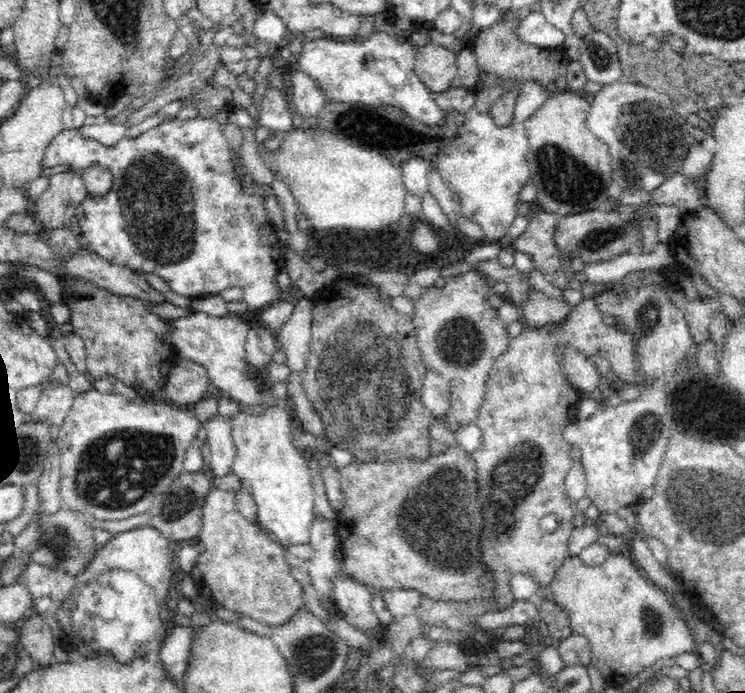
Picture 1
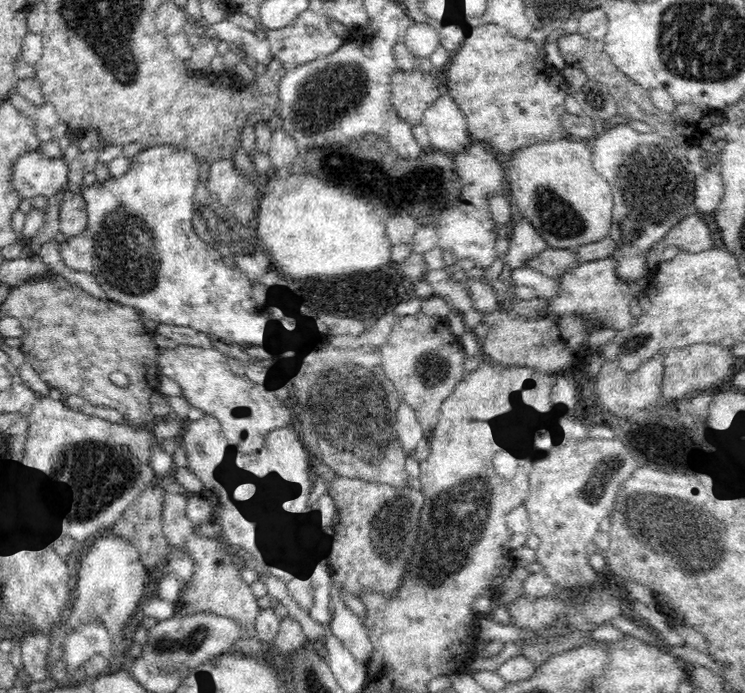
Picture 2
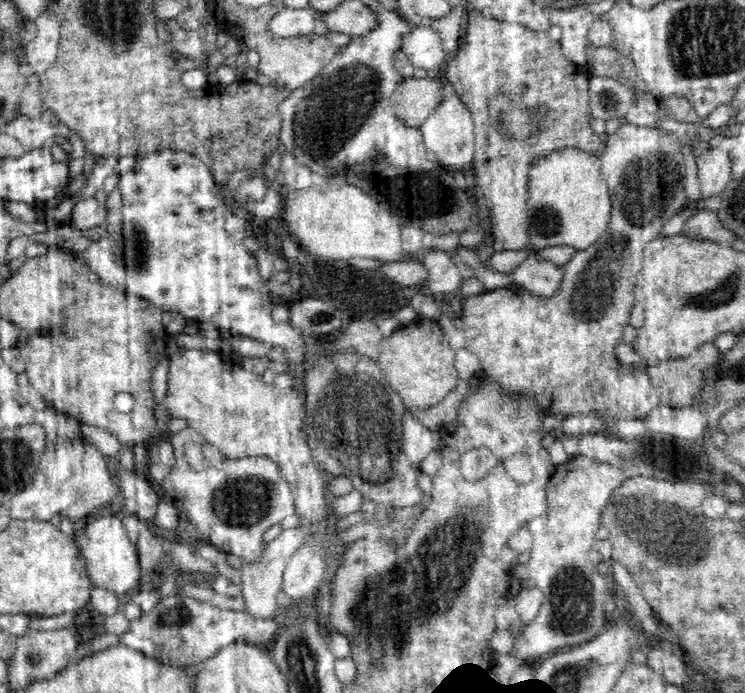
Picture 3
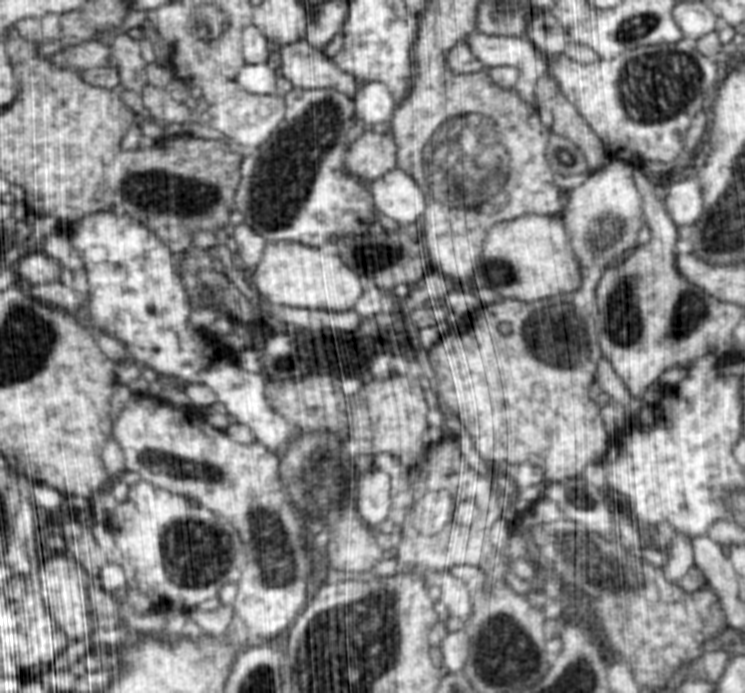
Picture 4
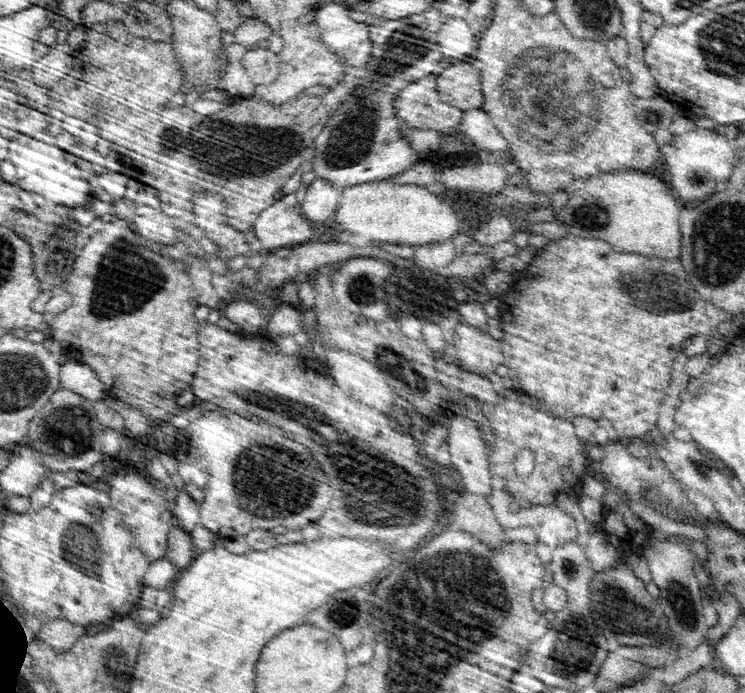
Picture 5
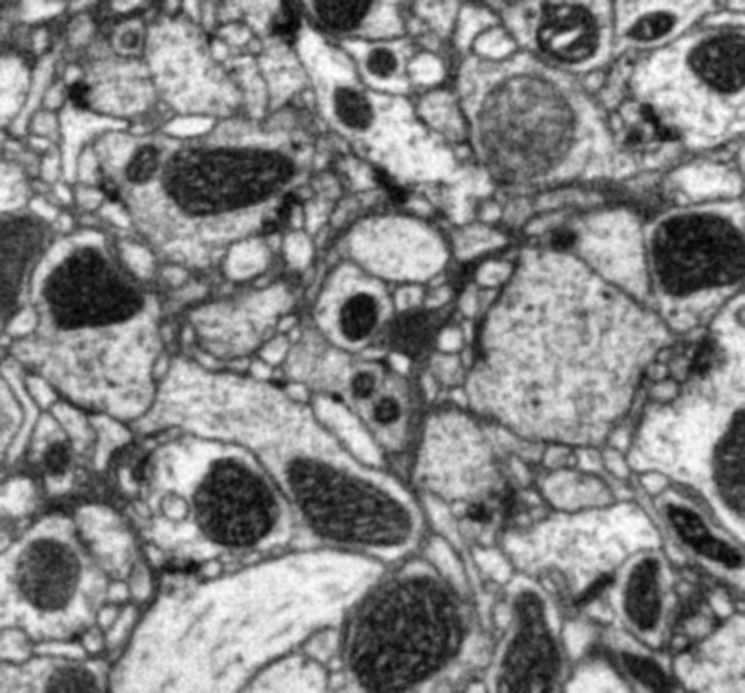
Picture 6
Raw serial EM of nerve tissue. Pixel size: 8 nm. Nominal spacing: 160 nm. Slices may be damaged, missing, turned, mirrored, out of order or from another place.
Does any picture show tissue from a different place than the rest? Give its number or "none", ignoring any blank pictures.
none

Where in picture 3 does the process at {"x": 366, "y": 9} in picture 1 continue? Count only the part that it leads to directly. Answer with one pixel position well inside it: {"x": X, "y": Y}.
{"x": 352, "y": 18}

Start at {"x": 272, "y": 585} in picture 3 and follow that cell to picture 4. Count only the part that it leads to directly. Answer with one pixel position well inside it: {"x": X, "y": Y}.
{"x": 216, "y": 622}

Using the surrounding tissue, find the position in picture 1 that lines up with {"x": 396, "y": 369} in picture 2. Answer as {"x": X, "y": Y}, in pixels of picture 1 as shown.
{"x": 421, "y": 346}

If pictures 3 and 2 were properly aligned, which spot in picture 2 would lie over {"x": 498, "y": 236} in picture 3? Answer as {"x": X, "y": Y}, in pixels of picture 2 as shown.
{"x": 509, "y": 236}

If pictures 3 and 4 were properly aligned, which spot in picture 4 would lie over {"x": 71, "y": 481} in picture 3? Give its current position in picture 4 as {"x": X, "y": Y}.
{"x": 30, "y": 533}

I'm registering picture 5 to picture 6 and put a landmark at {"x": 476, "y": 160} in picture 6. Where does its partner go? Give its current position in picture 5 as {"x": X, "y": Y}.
{"x": 501, "y": 135}

